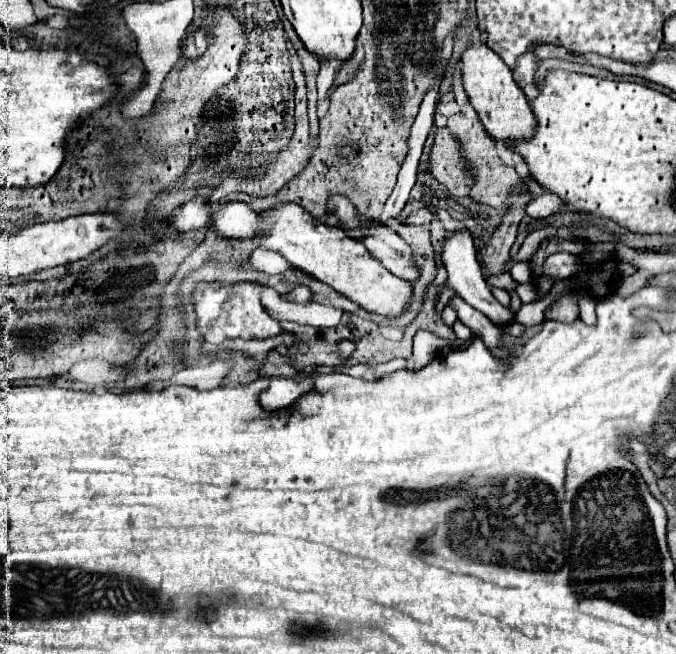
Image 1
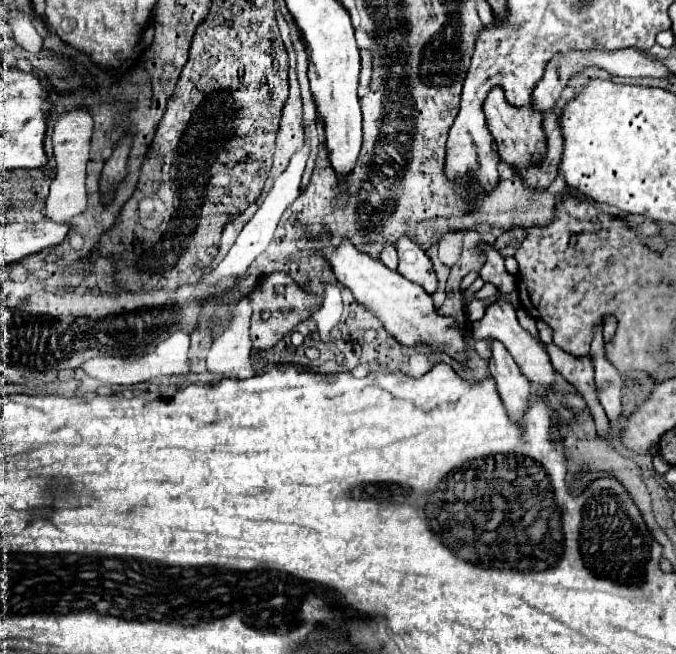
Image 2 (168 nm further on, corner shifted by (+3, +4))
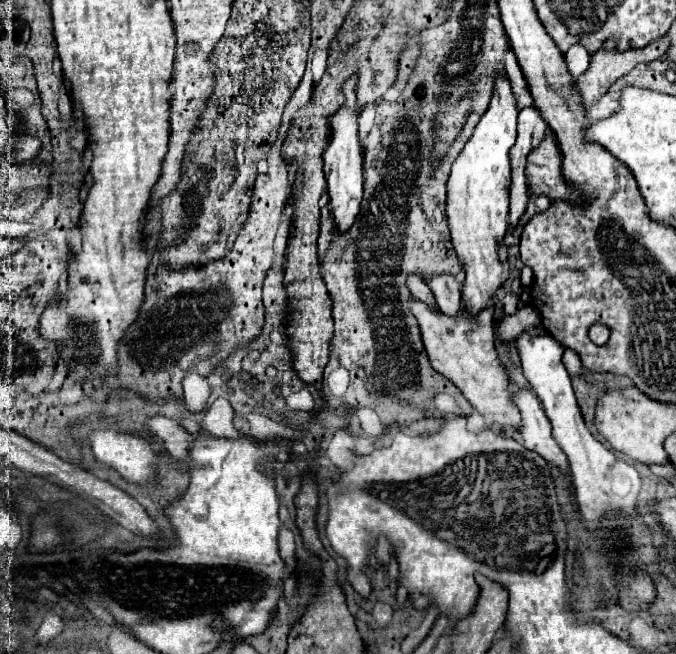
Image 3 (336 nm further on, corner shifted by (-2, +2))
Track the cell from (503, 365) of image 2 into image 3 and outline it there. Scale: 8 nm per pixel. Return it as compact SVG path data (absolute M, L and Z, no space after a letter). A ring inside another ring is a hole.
M518 388L512 394L512 402L520 410L522 424L518 428L518 434L522 438L522 444L534 452L538 452L542 458L546 458L552 466L558 466L568 474L568 460L566 454L560 450L556 440L552 438L550 420L546 418L538 398L528 388Z

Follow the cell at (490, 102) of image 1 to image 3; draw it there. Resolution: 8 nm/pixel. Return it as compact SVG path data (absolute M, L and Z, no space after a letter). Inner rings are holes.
M554 136L542 138L542 142L532 148L526 164L526 182L532 194L546 194L556 200L556 196L568 196L568 184L560 180L562 154L554 142Z

